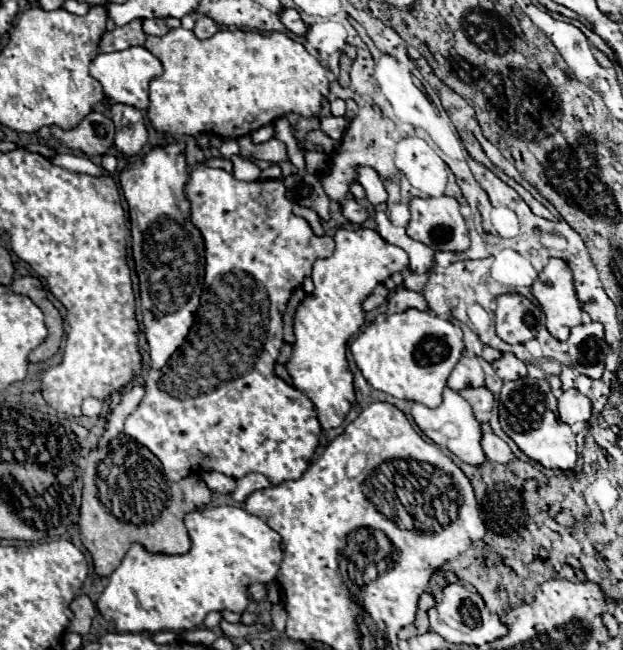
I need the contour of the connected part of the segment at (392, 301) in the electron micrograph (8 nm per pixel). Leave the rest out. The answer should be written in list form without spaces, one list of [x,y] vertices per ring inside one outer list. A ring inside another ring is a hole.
[[[397,287],[393,289],[393,293],[389,295],[389,313],[403,313],[407,309],[419,309],[419,311],[427,311],[427,301],[421,293],[409,291],[405,287]]]

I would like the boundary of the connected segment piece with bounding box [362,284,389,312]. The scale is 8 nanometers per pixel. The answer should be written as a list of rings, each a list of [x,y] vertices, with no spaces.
[[[379,284],[374,289],[373,293],[363,302],[363,310],[369,312],[380,306],[385,301],[388,293],[389,290],[384,286],[384,284]]]

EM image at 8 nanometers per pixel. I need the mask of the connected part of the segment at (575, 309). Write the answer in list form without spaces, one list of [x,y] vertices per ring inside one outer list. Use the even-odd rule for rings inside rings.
[[[549,259],[549,263],[539,273],[539,277],[531,285],[531,289],[533,289],[533,295],[537,297],[537,301],[541,303],[545,317],[547,317],[545,325],[547,325],[549,333],[559,341],[567,341],[571,327],[583,323],[583,309],[581,309],[581,303],[579,303],[577,293],[575,293],[573,273],[569,271],[569,265],[563,259]]]

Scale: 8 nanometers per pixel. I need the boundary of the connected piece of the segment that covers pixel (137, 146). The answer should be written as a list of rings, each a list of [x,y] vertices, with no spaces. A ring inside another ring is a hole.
[[[113,103],[109,107],[111,119],[115,123],[115,147],[123,155],[135,155],[143,149],[147,143],[147,129],[143,123],[141,111],[135,107],[123,105],[123,103]]]

